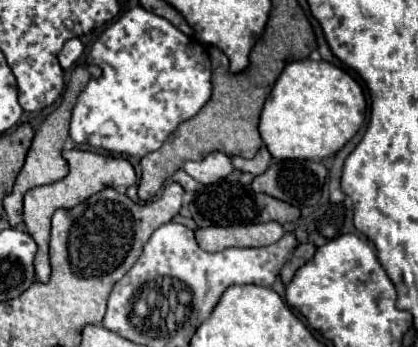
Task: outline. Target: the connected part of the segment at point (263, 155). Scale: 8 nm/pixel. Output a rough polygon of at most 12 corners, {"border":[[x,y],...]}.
{"border":[[264,146],[250,160],[232,156],[234,168],[250,172],[264,174],[272,156]]}

